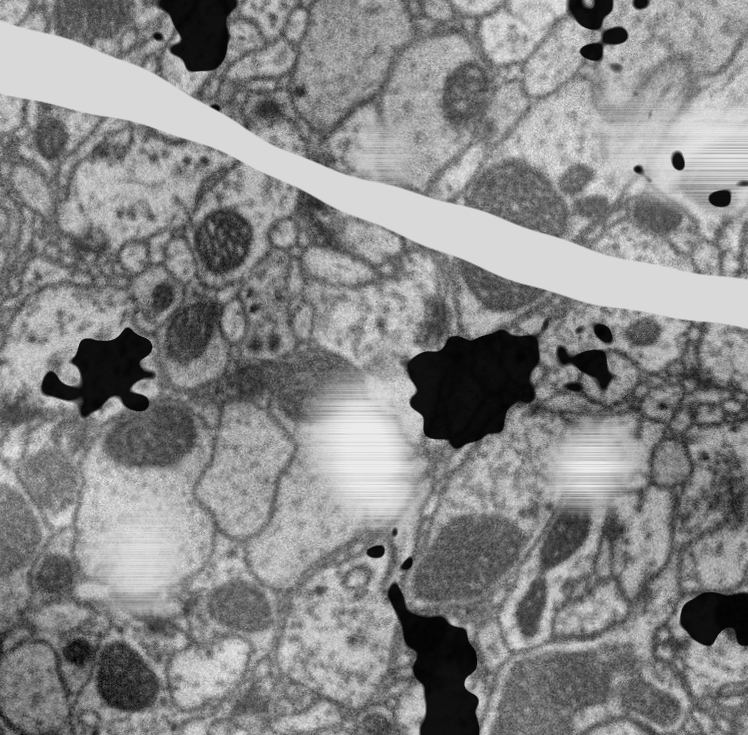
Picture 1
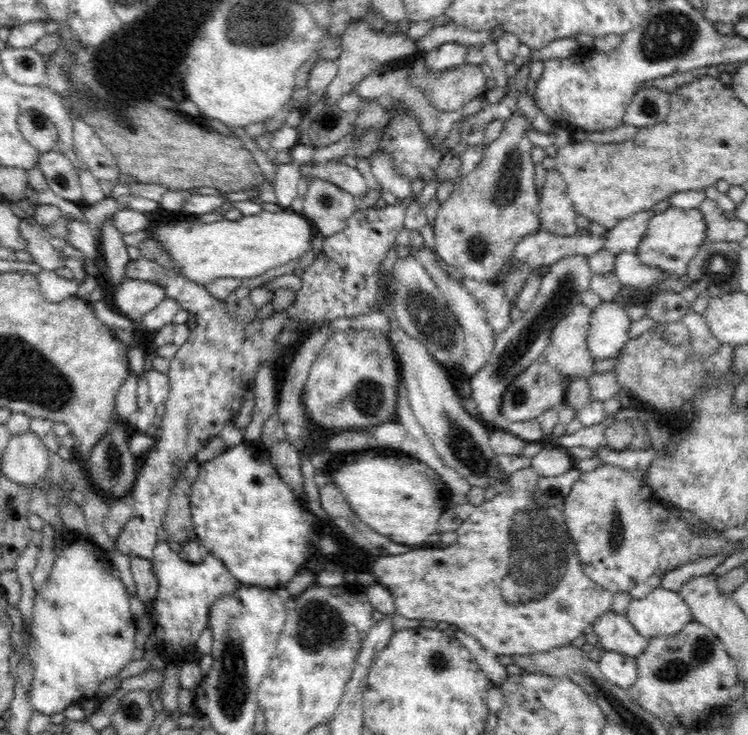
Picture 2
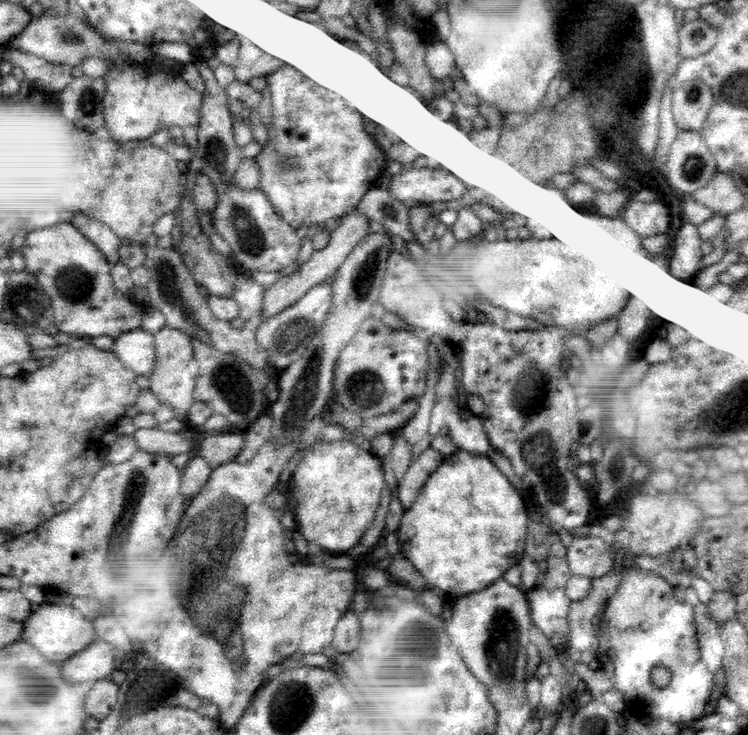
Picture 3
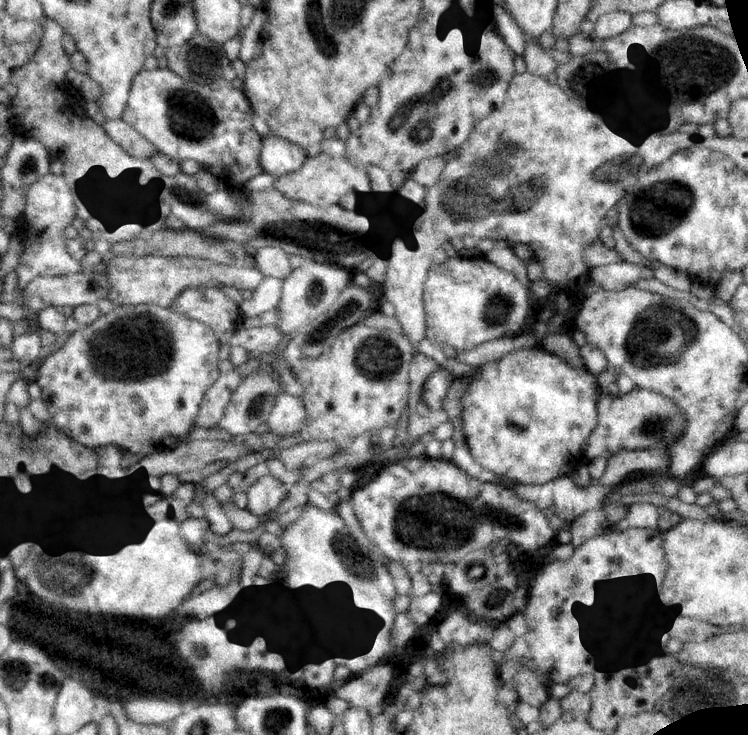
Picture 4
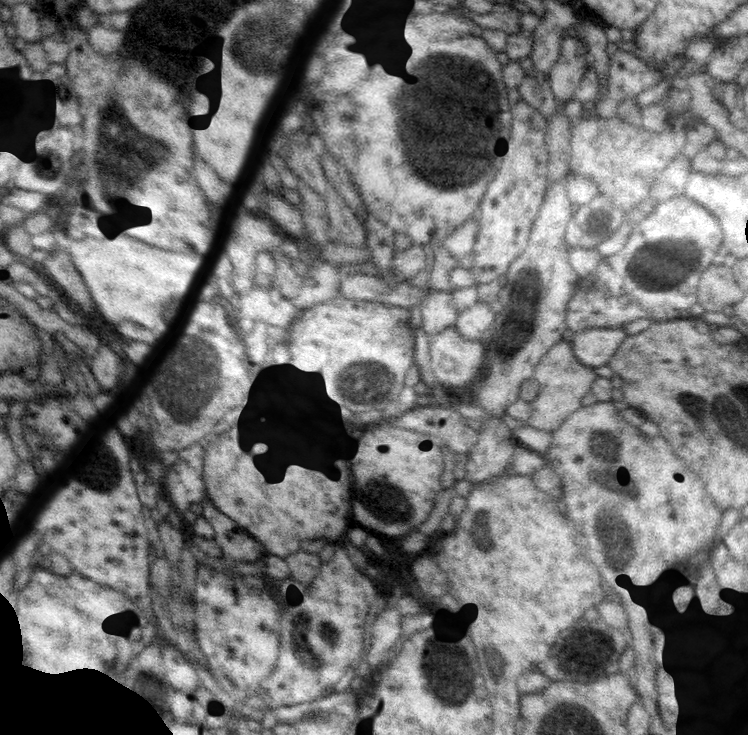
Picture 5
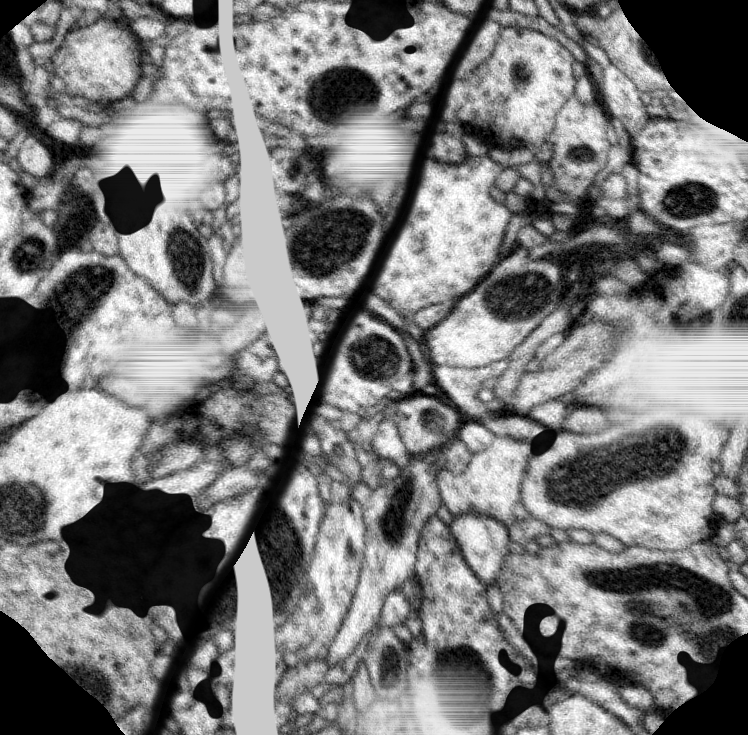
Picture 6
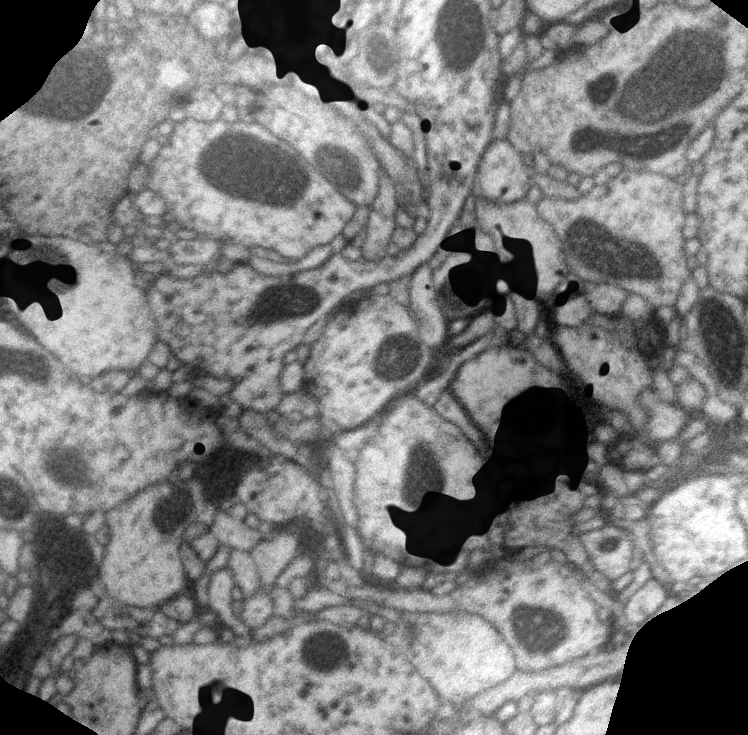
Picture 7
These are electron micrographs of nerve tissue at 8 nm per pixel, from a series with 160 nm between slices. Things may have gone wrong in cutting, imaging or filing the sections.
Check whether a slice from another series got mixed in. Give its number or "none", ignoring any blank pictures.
1

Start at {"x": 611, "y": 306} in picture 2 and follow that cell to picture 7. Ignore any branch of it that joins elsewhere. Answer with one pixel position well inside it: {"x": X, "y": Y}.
{"x": 503, "y": 174}

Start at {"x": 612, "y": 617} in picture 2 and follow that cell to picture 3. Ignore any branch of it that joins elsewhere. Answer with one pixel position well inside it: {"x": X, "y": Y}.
{"x": 96, "y": 663}

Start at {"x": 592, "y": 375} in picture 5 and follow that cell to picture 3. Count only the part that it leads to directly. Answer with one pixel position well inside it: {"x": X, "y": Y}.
{"x": 176, "y": 372}

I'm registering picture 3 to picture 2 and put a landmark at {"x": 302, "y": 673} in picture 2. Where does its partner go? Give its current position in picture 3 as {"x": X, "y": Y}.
{"x": 435, "y": 700}

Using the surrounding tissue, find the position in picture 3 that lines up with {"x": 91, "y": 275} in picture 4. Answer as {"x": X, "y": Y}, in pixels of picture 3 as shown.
{"x": 201, "y": 135}

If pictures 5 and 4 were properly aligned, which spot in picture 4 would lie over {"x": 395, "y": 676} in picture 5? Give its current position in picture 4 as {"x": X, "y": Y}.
{"x": 681, "y": 253}

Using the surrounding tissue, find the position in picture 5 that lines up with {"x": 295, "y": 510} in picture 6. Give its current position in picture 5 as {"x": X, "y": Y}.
{"x": 457, "y": 198}

